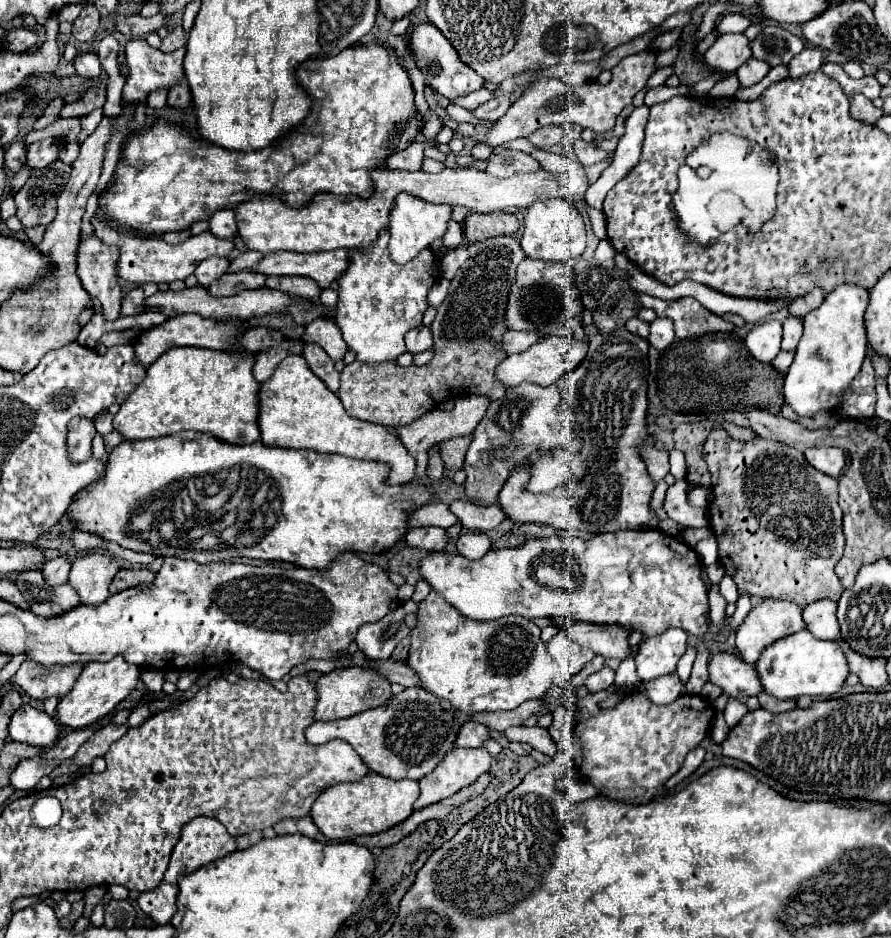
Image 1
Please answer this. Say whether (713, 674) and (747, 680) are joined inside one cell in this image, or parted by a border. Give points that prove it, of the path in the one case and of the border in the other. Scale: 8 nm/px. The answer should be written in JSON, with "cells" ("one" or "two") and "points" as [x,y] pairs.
{"cells":"one","points":[[733,683]]}

